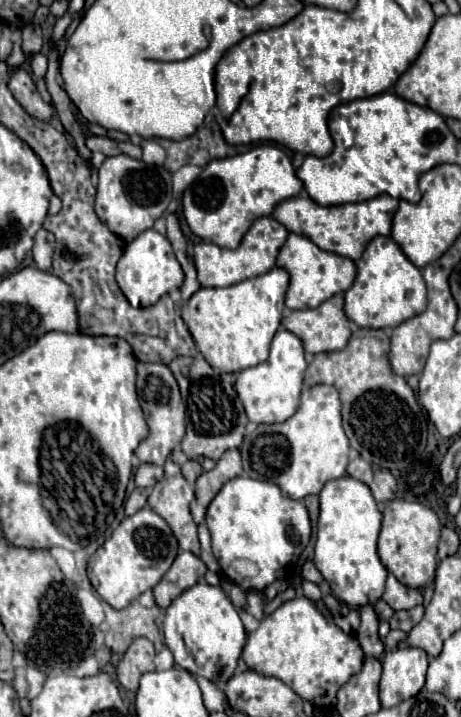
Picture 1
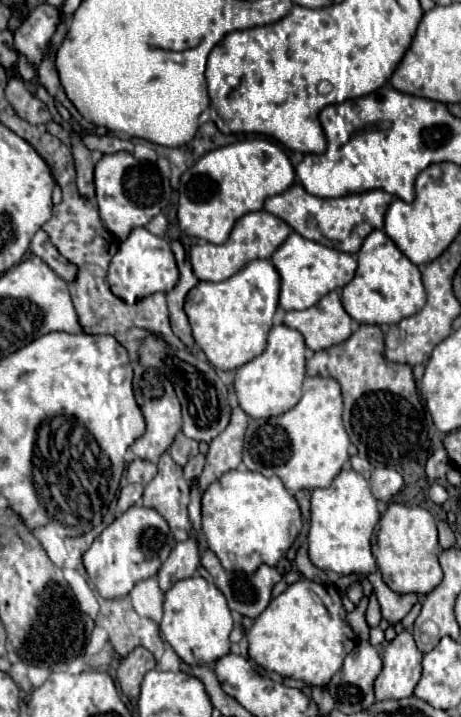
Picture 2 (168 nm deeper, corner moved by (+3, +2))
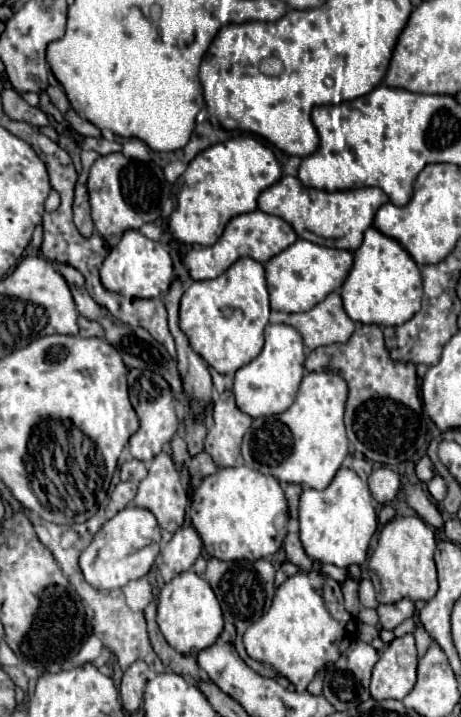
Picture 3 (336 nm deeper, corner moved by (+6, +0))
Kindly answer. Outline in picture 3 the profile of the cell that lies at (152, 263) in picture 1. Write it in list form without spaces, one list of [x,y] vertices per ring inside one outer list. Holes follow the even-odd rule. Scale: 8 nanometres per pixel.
[[[126,231],[116,247],[108,253],[104,259],[104,265],[100,269],[102,285],[112,291],[120,293],[128,299],[132,297],[160,297],[168,291],[172,283],[172,259],[168,251],[162,247],[162,243],[152,241],[144,237],[140,231]]]

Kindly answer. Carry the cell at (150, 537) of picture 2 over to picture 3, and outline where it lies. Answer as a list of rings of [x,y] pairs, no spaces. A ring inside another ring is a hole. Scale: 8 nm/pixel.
[[[134,505],[122,509],[118,515],[104,523],[104,527],[90,541],[90,545],[82,551],[80,569],[84,573],[84,579],[98,591],[122,589],[126,583],[148,575],[160,551],[160,539],[162,535],[158,521],[148,509]]]

